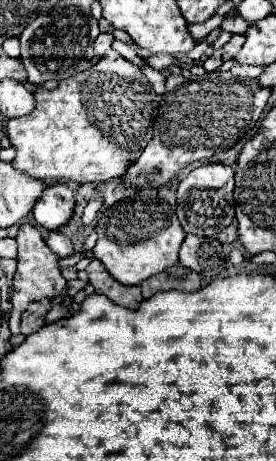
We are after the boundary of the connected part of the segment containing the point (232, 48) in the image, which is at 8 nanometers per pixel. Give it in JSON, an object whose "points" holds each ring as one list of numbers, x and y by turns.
{"points":[[233,35,233,39,231,39,223,49,221,49,221,51,223,51,223,61,235,59,235,55,239,53,243,41,245,41,245,35]]}

